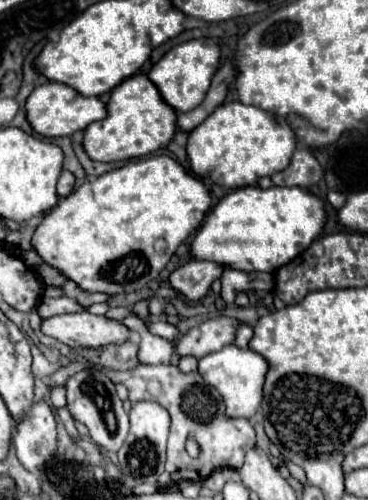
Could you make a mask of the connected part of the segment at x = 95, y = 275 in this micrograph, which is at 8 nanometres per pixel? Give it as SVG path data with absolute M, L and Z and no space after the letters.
M150 156L128 162L96 180L86 180L42 218L30 242L48 266L76 282L80 290L88 294L102 292L108 296L130 294L146 288L164 270L176 248L200 226L210 206L210 194L198 176L186 172L170 156Z

